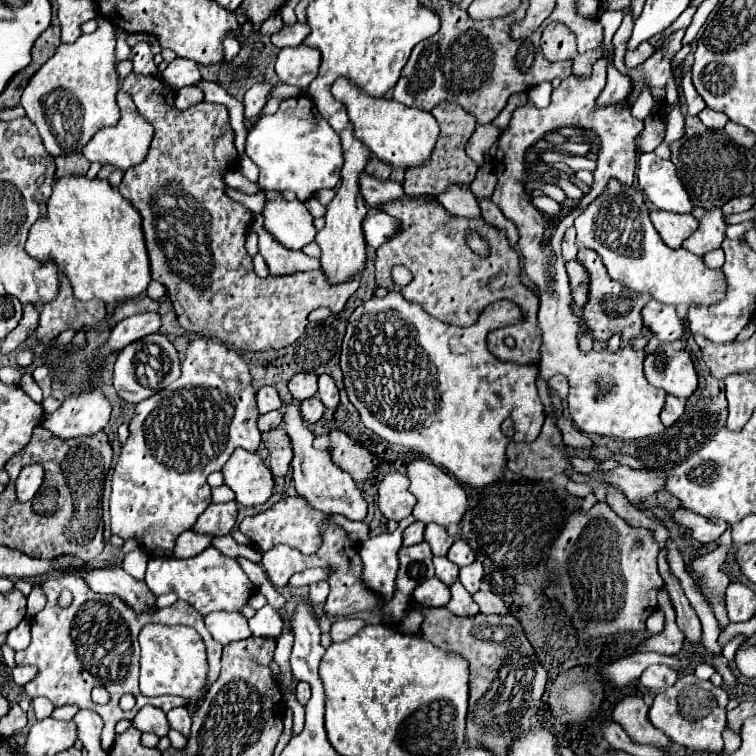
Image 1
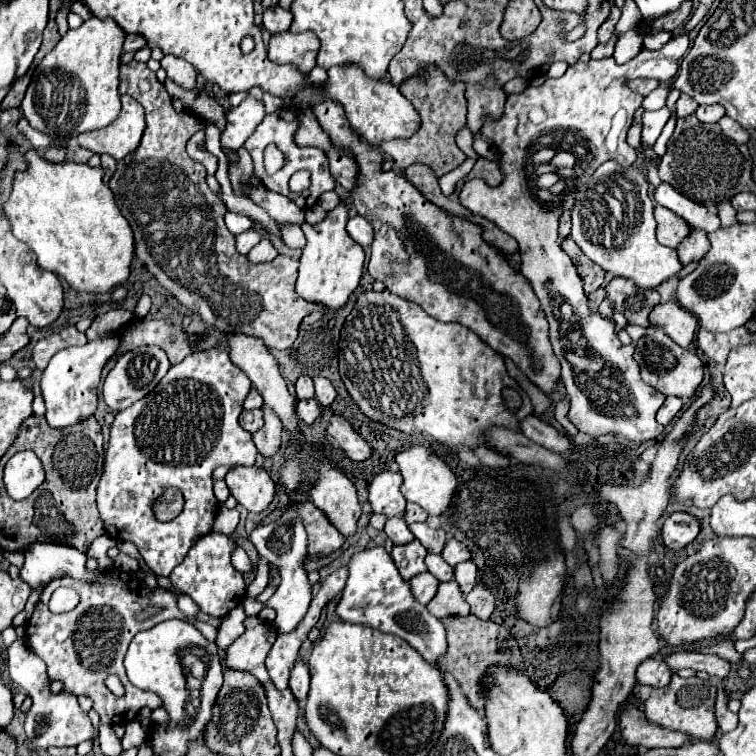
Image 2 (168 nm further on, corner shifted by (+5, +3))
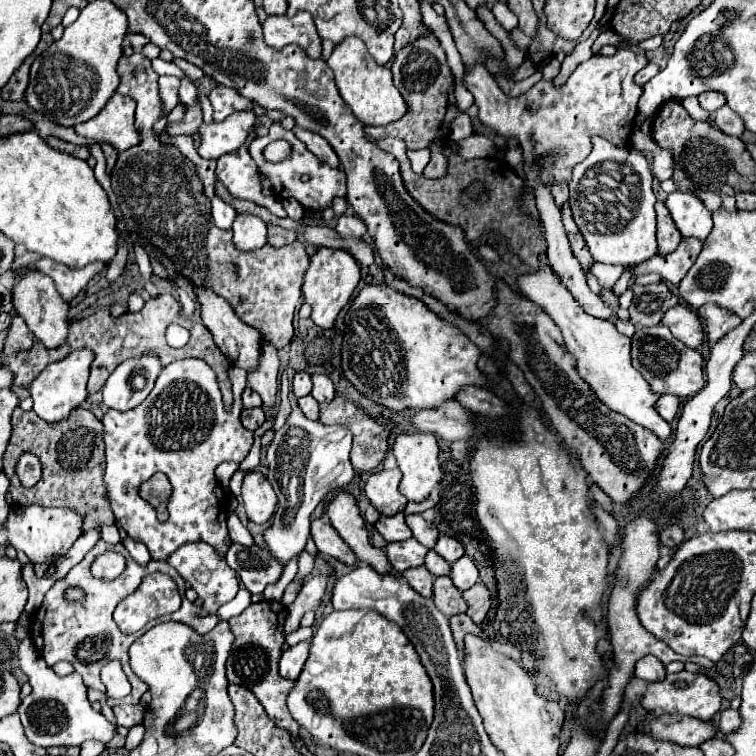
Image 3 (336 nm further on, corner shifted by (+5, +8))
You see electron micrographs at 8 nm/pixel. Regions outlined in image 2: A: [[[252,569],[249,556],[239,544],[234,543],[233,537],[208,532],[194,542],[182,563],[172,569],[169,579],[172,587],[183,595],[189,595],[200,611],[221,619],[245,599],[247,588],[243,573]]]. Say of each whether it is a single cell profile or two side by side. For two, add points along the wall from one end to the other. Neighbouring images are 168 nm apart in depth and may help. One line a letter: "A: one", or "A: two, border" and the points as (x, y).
A: two, border (234, 543), (230, 552), (230, 561), (242, 573)

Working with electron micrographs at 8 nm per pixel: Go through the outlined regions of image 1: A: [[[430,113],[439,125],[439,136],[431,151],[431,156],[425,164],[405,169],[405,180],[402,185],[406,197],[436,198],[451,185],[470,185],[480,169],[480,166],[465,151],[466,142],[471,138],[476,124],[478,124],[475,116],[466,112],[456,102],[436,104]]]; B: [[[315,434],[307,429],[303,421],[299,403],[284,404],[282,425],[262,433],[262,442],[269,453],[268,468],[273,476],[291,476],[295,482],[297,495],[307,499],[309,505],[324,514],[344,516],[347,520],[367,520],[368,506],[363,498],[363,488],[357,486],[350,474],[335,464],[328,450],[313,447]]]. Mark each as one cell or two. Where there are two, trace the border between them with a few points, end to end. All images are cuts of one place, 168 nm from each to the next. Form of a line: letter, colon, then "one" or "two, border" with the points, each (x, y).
A: one
B: two, border (282, 425), (292, 450), (289, 475)

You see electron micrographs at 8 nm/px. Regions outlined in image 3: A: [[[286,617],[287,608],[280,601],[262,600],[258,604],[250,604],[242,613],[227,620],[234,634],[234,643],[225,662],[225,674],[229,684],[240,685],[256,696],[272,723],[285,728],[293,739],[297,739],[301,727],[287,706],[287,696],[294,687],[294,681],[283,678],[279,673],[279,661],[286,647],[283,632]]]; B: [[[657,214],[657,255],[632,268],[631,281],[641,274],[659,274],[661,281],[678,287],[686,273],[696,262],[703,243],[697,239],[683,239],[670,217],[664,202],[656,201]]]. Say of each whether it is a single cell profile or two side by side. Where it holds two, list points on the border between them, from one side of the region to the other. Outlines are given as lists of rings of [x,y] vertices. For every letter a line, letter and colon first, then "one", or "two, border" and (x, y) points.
A: one
B: two, border (682, 238), (672, 251), (663, 255), (657, 255)

